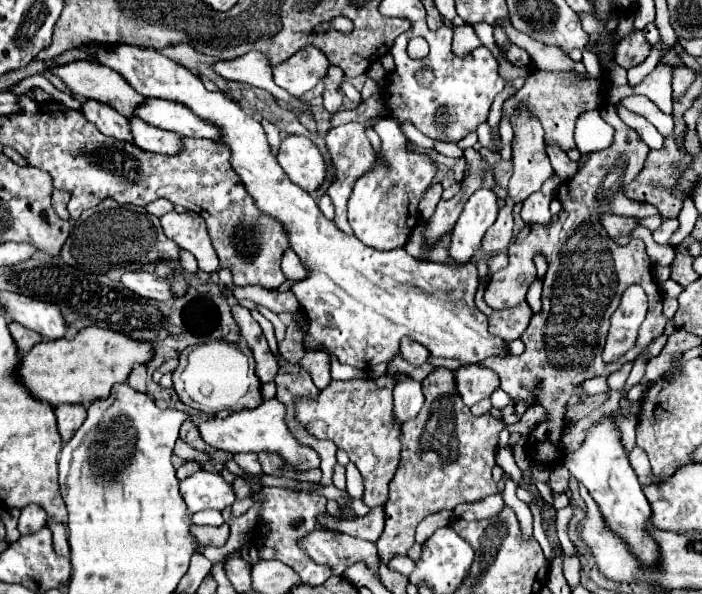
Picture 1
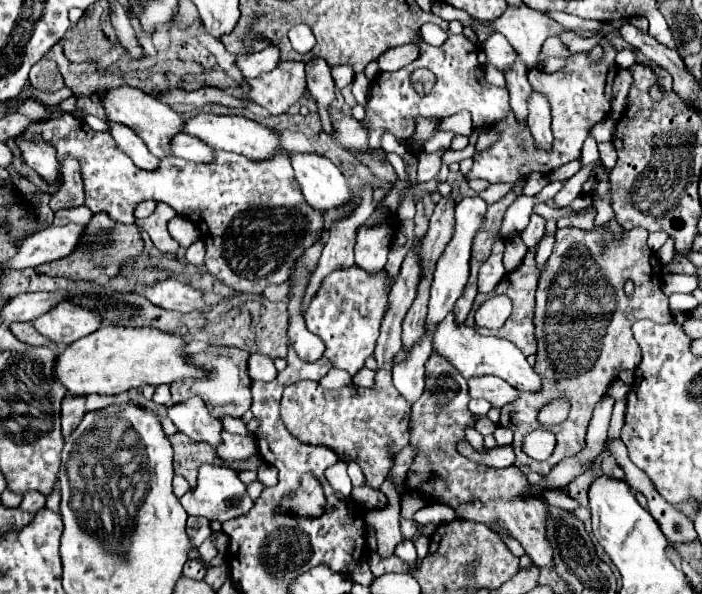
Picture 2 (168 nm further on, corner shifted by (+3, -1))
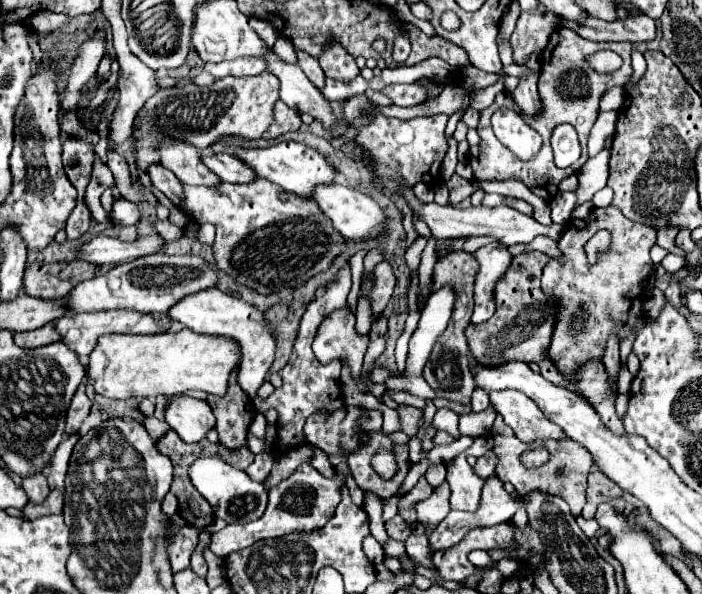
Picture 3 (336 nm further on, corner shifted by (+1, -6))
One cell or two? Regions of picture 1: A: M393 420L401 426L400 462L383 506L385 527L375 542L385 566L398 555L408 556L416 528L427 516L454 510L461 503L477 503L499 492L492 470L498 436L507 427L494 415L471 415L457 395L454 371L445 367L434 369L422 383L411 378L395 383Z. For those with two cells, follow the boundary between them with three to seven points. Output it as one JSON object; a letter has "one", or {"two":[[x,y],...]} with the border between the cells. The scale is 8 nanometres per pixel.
{"A":{"two":[[421,383],[424,402],[419,412],[401,426]]}}

